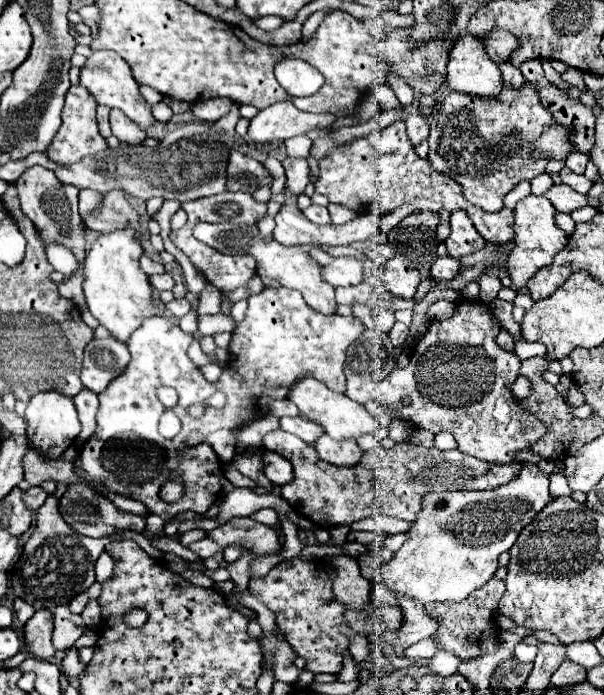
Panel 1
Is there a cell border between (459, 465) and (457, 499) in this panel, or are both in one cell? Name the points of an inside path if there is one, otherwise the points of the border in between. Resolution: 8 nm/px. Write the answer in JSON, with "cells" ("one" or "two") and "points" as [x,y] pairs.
{"cells":"two","points":[[413,523],[422,511],[422,498],[427,493],[452,490],[493,490],[498,486],[510,483],[510,480],[518,477],[522,469],[521,463]]}

